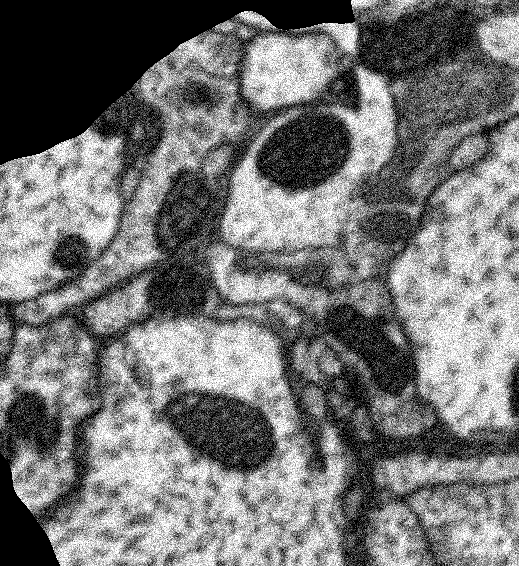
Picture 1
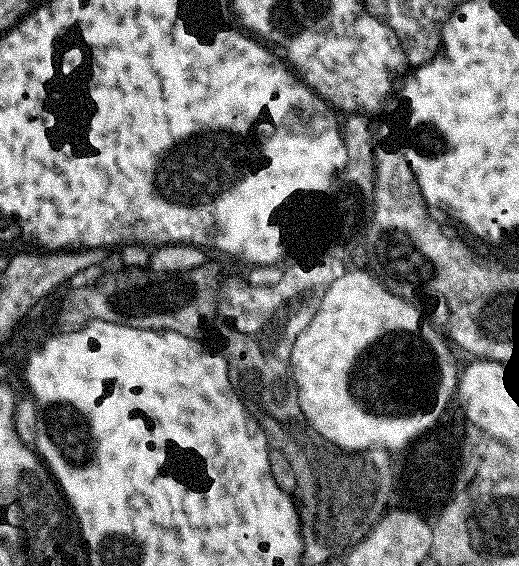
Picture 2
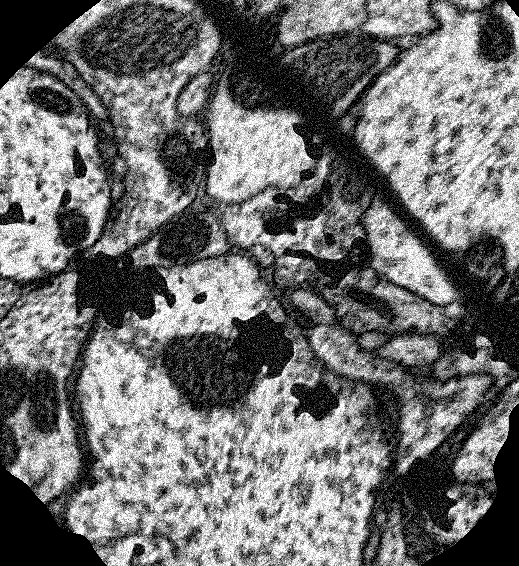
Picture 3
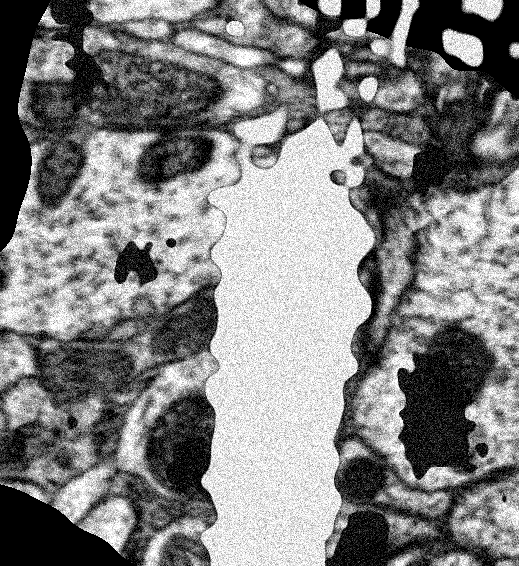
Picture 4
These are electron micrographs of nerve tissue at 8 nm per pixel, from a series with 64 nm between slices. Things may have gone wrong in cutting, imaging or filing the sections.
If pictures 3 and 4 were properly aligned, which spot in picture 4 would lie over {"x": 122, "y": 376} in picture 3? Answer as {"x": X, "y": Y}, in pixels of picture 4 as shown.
{"x": 510, "y": 423}

